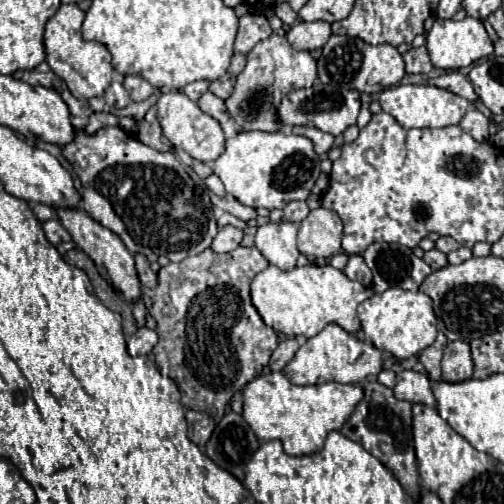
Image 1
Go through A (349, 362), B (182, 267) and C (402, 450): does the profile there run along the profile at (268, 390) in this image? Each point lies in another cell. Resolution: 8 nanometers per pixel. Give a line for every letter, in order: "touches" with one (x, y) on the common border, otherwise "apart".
A: touches (316, 383)
B: touches (249, 381)
C: touches (354, 407)

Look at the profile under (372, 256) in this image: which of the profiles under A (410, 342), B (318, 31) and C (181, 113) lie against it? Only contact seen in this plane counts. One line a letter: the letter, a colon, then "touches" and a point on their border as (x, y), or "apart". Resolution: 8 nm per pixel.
A: touches (397, 287)
B: apart
C: apart

